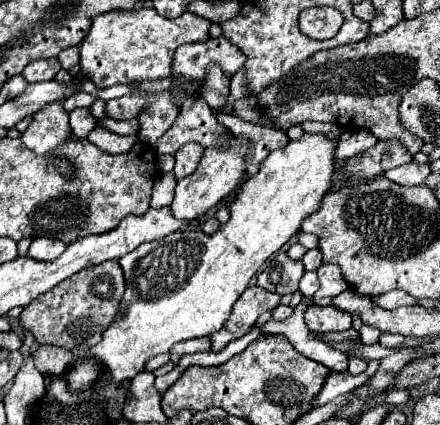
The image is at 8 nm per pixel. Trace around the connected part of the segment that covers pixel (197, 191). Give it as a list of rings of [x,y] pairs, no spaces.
[[[231,137],[231,147],[219,149],[205,149],[205,155],[197,167],[197,171],[185,179],[181,179],[175,187],[175,197],[169,205],[171,213],[177,215],[179,221],[193,221],[209,213],[213,207],[221,203],[223,197],[233,193],[245,181],[245,153],[247,143],[241,139]]]

